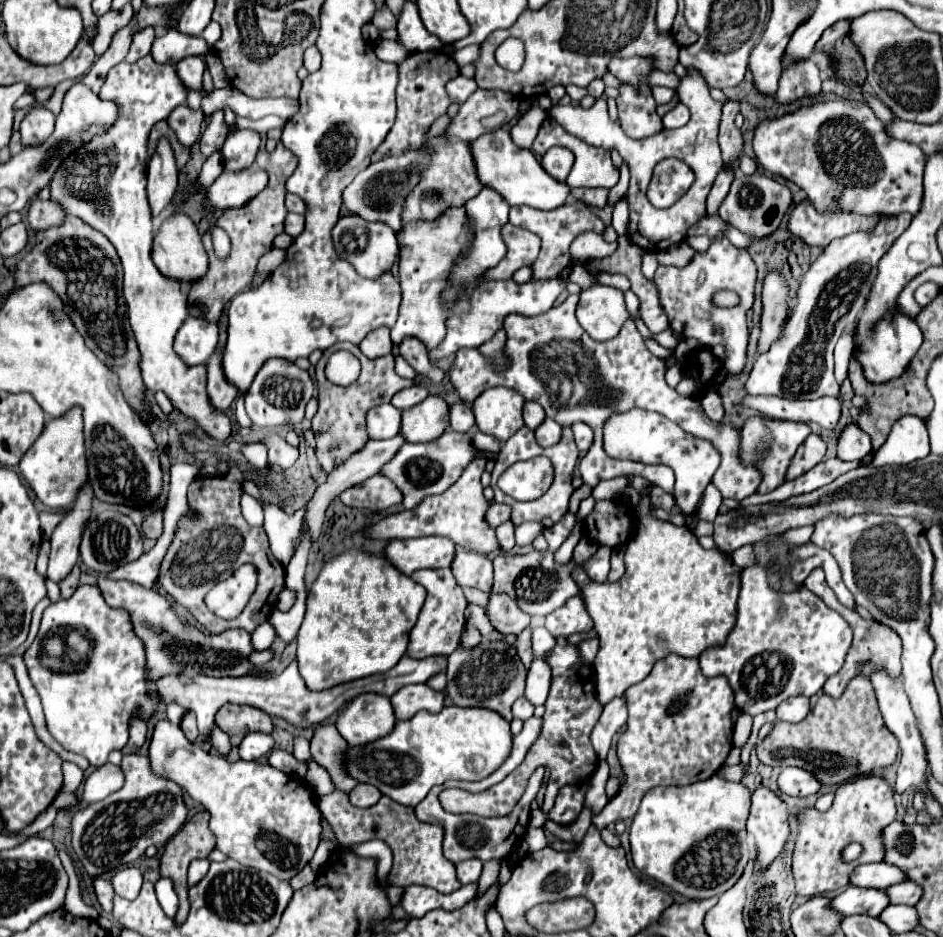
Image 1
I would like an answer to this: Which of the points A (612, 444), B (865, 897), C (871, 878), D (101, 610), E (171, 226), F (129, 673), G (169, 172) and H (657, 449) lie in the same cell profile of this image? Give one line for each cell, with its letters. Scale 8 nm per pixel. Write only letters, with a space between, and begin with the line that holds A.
A H
B
C
D F
E
G

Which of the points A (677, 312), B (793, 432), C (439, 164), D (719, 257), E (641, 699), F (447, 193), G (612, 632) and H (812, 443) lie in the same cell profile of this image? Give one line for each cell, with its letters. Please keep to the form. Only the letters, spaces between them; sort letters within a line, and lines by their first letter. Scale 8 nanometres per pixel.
A D
B
C F
E
G
H

